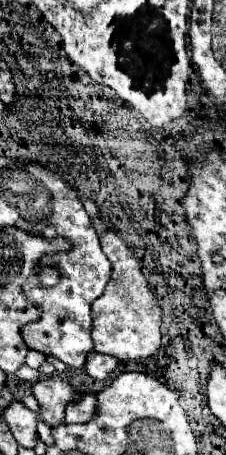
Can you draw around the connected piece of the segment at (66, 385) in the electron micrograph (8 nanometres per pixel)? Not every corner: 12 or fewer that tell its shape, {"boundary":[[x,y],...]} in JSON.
{"boundary":[[62,378],[32,384],[40,420],[50,428],[66,424],[64,410],[78,400]]}

